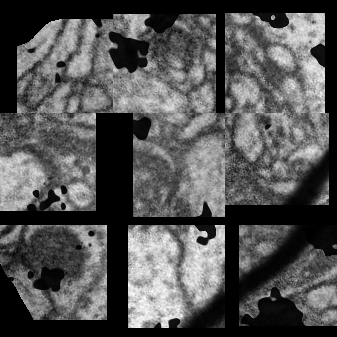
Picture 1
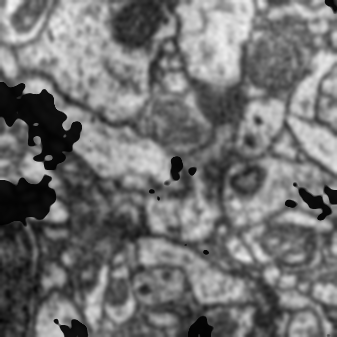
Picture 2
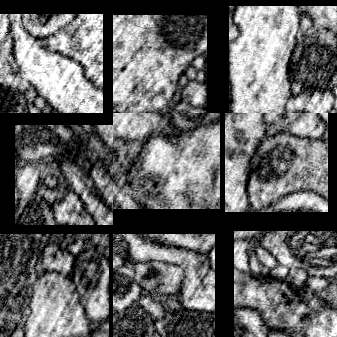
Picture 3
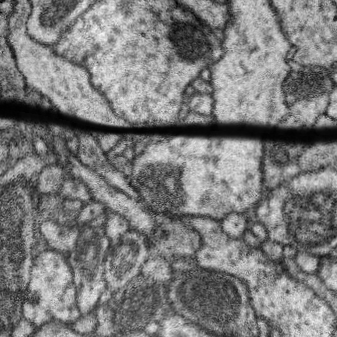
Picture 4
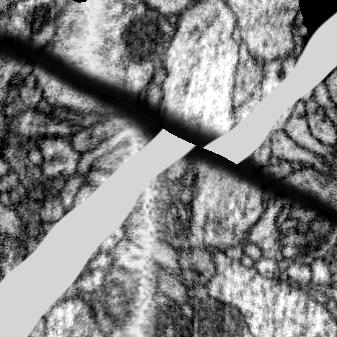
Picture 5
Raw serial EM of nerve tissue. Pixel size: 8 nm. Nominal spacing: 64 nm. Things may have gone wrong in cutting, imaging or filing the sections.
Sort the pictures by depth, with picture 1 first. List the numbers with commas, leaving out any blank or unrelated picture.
1, 2, 3, 4, 5

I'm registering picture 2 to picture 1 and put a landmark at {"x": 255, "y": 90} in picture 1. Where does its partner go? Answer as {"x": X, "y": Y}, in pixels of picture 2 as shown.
{"x": 230, "y": 299}

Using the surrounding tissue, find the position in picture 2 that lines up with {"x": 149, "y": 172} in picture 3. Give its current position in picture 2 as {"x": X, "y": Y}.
{"x": 145, "y": 203}

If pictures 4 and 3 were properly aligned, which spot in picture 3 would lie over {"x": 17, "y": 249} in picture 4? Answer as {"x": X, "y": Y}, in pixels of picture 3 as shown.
{"x": 17, "y": 268}

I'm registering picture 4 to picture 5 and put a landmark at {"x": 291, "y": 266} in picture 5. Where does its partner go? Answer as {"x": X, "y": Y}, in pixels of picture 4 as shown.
{"x": 298, "y": 255}

